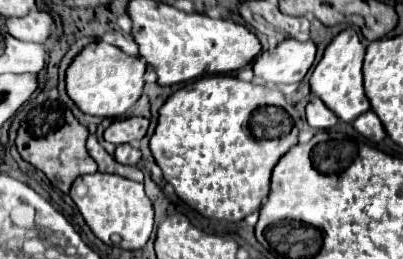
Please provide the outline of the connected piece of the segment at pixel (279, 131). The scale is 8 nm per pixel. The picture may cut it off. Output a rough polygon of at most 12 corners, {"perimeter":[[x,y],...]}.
{"perimeter":[[206,76],[158,110],[150,150],[206,218],[260,208],[298,142],[278,90]]}

